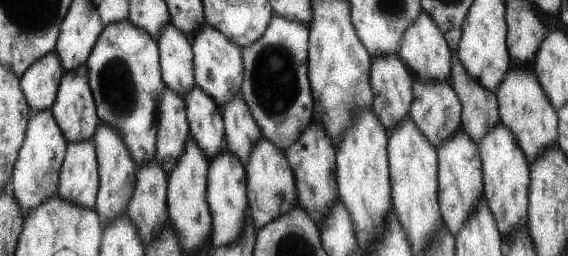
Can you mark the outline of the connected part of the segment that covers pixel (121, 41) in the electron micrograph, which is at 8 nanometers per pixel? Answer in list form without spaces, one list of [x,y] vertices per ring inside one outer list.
[[[126,18],[122,22],[112,22],[102,27],[84,62],[88,88],[94,98],[99,123],[110,126],[116,130],[116,134],[120,134],[137,166],[154,159],[155,111],[165,88],[158,60],[155,40]]]

